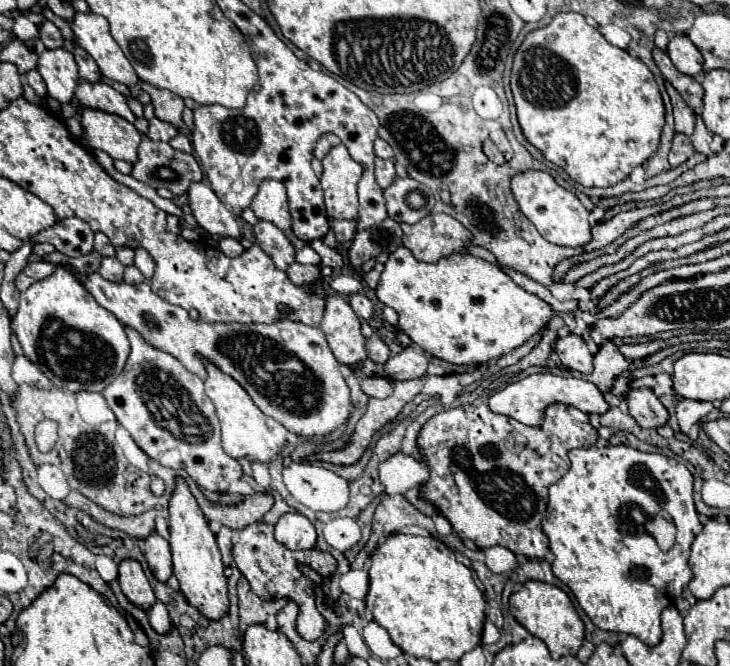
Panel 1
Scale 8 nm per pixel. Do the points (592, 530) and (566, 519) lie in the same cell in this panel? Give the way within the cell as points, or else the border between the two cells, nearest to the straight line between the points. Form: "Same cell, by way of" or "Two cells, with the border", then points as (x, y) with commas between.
Same cell, by way of (579, 520)

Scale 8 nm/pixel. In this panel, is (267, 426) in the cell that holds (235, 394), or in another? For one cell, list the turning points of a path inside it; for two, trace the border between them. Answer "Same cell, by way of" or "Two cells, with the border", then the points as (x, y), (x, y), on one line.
Same cell, by way of (242, 419)

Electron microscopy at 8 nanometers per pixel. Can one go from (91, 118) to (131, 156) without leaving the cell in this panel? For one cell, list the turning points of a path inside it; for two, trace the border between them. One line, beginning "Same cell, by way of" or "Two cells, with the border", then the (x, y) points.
Same cell, by way of (106, 140)

